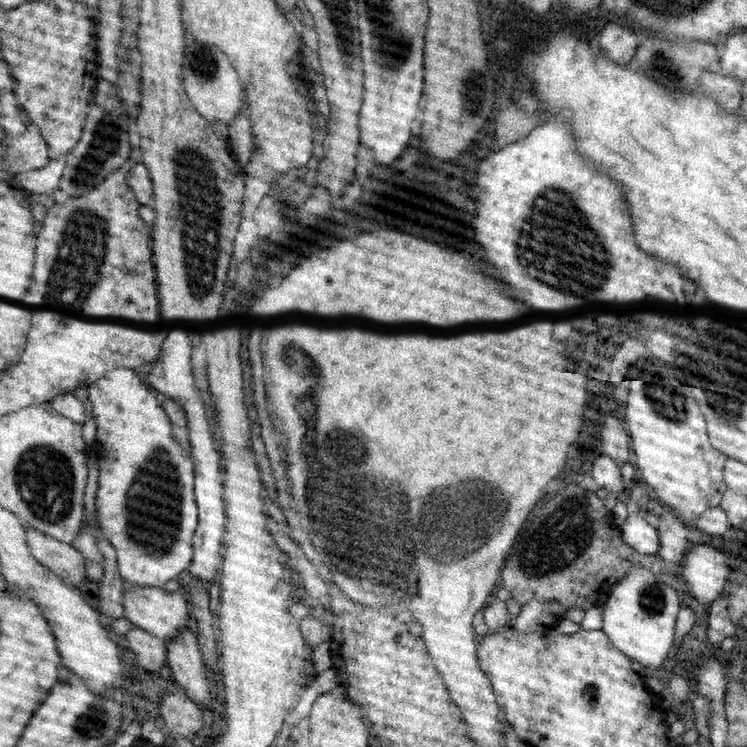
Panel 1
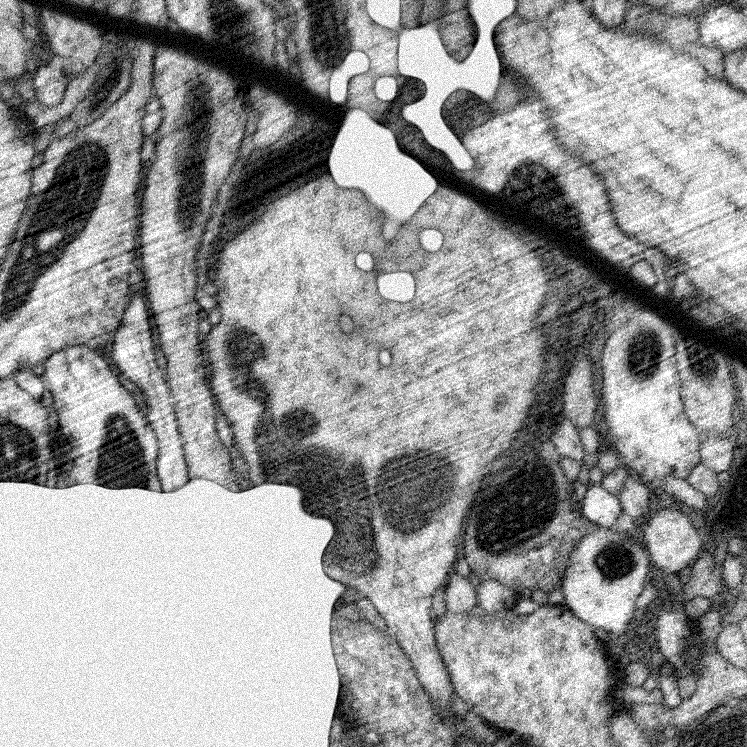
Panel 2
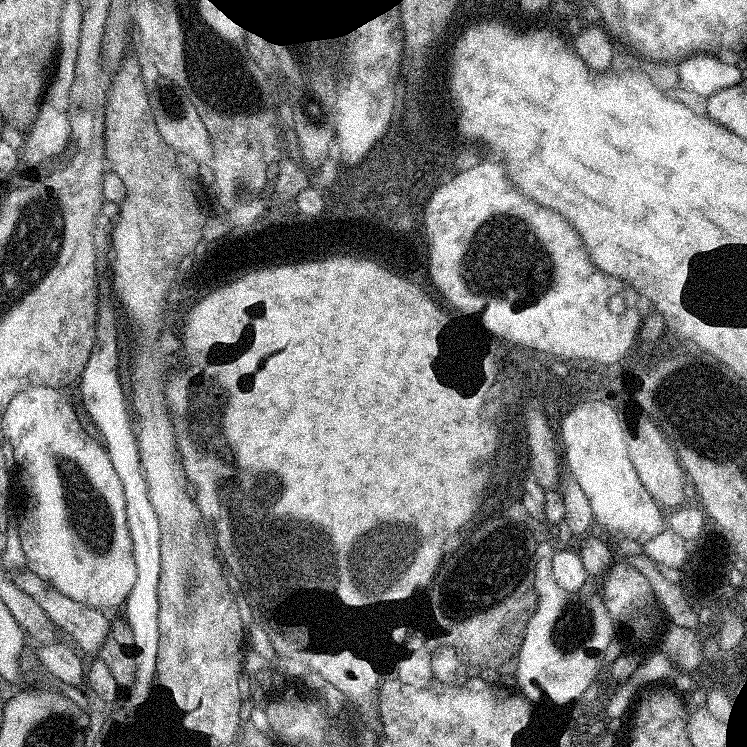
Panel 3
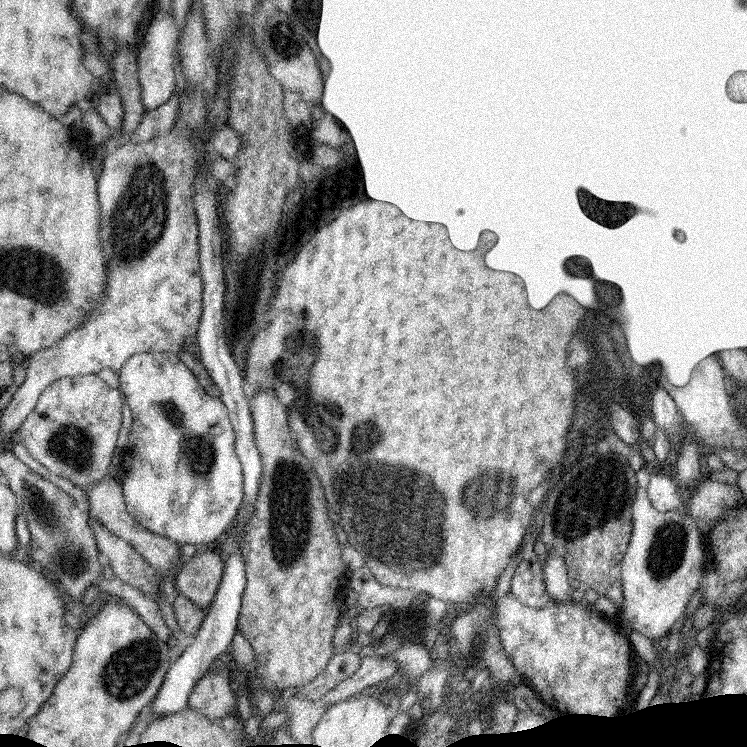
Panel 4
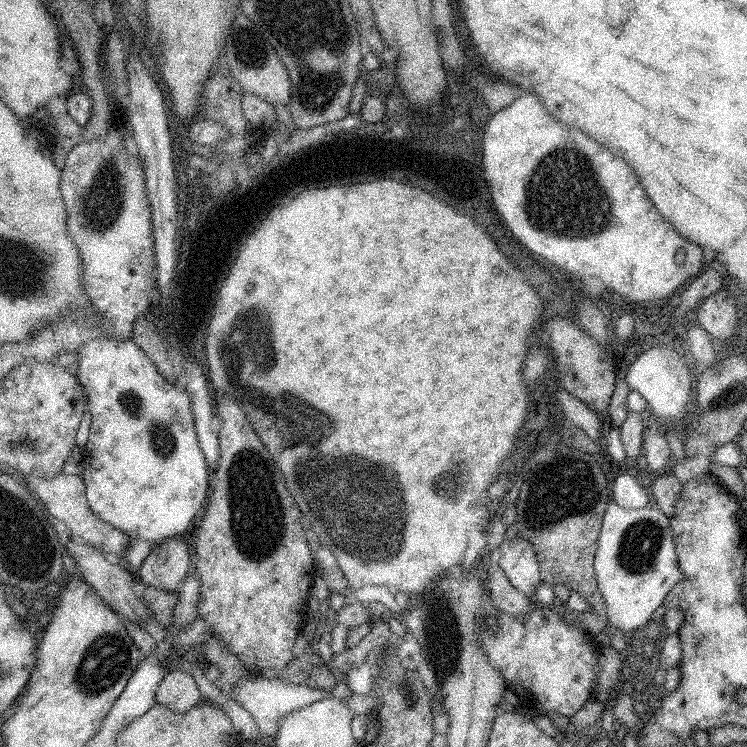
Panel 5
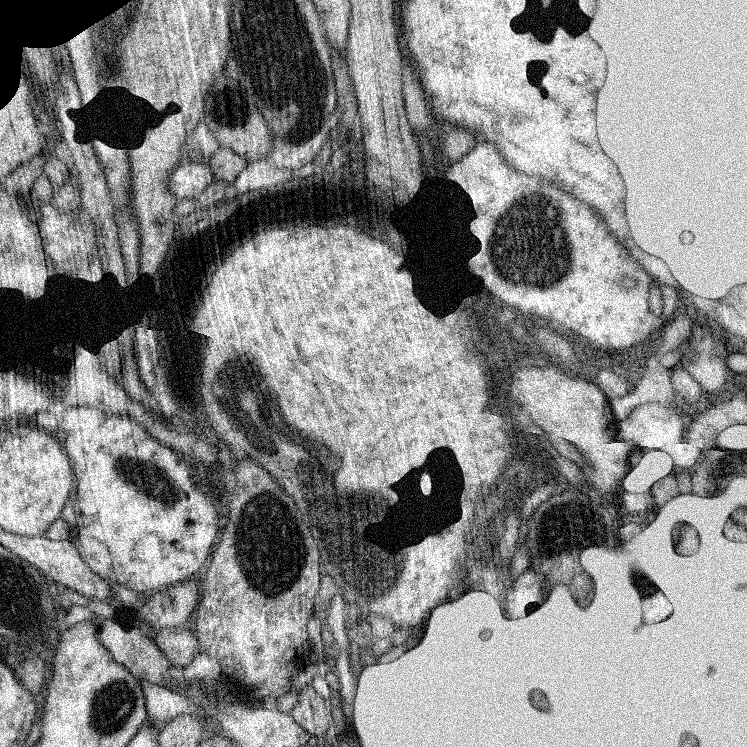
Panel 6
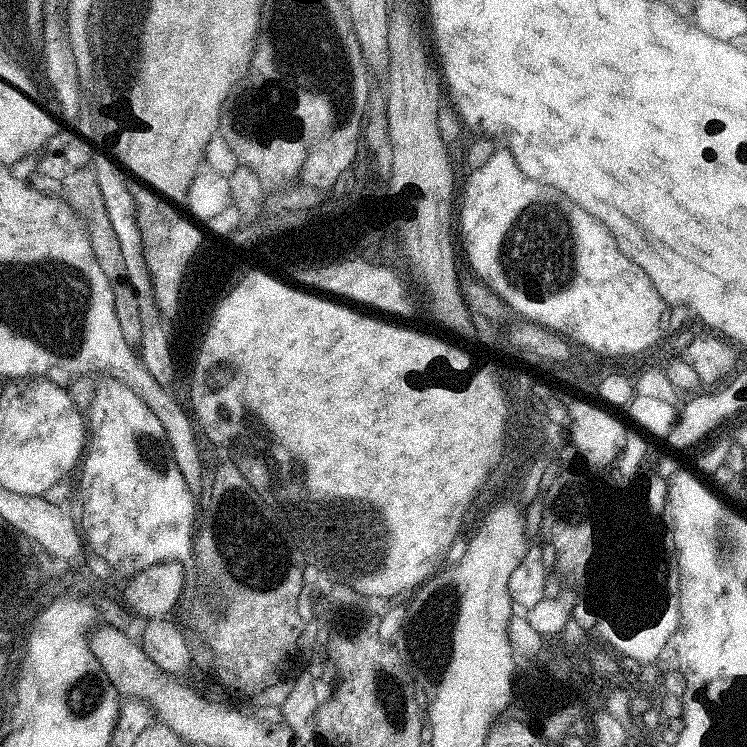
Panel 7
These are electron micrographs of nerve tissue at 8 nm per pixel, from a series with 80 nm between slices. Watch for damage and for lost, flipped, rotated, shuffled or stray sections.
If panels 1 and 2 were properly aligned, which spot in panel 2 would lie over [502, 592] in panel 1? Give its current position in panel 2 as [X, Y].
[462, 574]

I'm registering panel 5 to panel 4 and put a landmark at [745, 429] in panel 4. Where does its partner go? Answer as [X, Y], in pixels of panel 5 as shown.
[716, 429]

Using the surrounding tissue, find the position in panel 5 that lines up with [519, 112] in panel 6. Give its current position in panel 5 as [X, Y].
[555, 72]

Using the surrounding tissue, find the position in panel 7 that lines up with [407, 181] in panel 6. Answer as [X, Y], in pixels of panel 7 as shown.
[430, 186]

